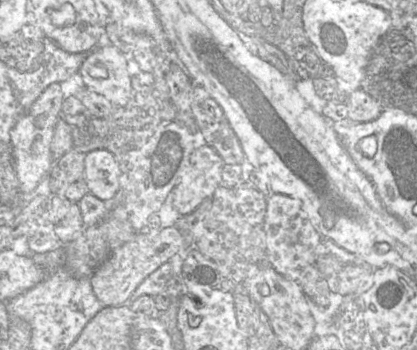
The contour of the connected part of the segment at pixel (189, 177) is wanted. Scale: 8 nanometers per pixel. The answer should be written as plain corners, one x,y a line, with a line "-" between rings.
209,145
197,147
190,156
188,165
183,170
183,176
168,194
167,199
158,211
160,228
176,226
177,220
193,212
203,201
212,197
221,185
222,172
225,163
220,155

